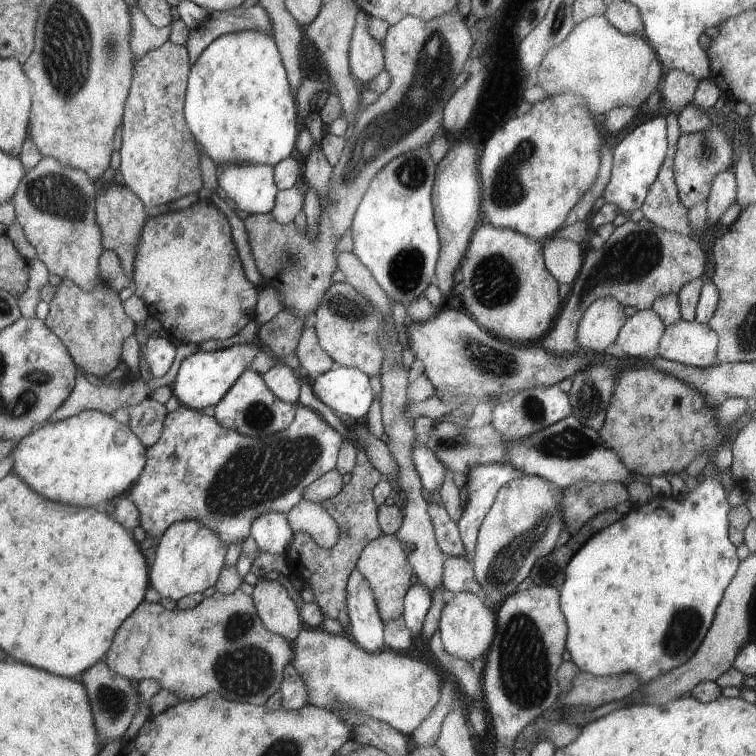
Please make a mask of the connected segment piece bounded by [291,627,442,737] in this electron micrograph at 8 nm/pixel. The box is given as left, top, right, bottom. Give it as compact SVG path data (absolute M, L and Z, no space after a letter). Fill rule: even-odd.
M305 627L295 642L291 666L306 684L308 706L324 708L337 715L340 714L338 708L354 708L410 737L438 704L442 678L434 668L416 658L386 648L370 654L348 636L329 634L322 627Z

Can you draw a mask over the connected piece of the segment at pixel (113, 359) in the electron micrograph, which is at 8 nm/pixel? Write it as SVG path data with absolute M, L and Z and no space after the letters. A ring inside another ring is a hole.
M62 278L48 306L50 312L44 322L63 340L78 366L100 379L116 369L120 364L124 338L134 335L134 322L122 310L118 293L102 282L94 290L84 290L70 278Z

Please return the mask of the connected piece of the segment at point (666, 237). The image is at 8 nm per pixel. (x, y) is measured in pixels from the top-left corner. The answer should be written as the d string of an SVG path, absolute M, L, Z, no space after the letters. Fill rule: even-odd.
M645 219L640 223L629 220L618 226L600 250L591 249L585 254L582 269L574 280L564 309L558 314L556 325L537 344L562 356L581 351L576 342L576 326L579 326L584 310L598 298L616 298L623 306L640 311L652 309L660 296L679 295L685 285L700 278L704 272L706 258L700 247L700 241L674 231L664 231Z

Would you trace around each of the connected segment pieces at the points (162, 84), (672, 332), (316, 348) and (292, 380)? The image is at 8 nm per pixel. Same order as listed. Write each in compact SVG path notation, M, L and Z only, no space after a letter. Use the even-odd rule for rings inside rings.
M171 41L164 42L156 50L150 50L148 54L144 54L138 62L135 62L131 89L128 90L127 102L124 102L119 170L124 179L124 186L147 204L148 210L175 202L178 198L198 192L202 188L198 144L192 136L192 131L188 130L187 120L184 120L184 112L182 112L184 96L187 96L188 72L190 72L190 58L186 48L173 44Z
M681 319L666 327L659 357L696 368L718 366L718 334L708 324Z
M311 323L302 332L295 353L310 379L315 379L336 366L333 359L319 346L317 332Z
M277 361L262 378L272 390L272 394L275 394L276 398L280 398L282 402L294 404L299 401L301 380L296 371L287 364Z

